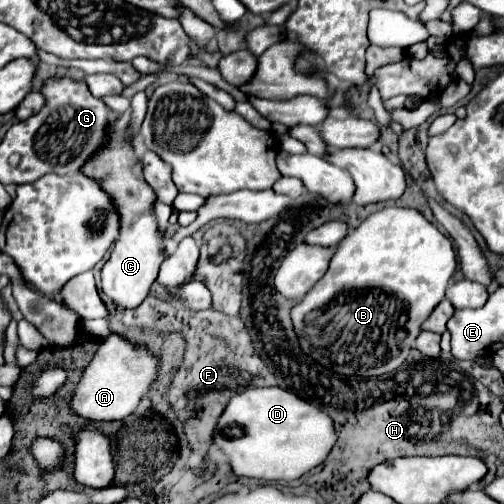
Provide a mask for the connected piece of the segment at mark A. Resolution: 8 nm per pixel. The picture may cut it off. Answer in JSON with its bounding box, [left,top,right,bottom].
[68,334,158,422]

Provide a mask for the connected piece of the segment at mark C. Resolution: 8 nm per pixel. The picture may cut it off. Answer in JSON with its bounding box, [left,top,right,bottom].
[82,128,164,312]

